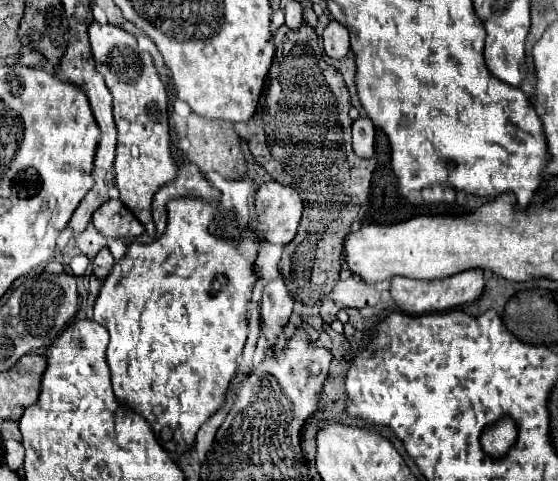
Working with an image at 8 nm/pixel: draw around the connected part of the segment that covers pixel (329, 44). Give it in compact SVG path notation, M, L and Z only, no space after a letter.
M335 19L323 31L323 49L333 59L343 59L349 53L349 31Z

